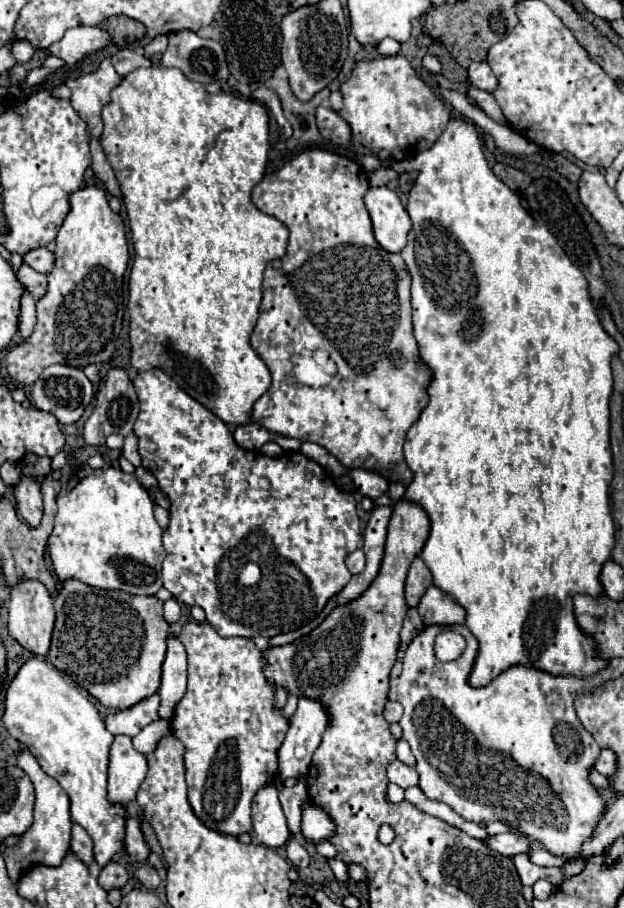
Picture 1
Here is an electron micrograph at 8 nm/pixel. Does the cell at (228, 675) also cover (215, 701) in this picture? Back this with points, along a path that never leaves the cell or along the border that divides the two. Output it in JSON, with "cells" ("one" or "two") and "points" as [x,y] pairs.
{"cells":"one","points":[[213,702]]}

